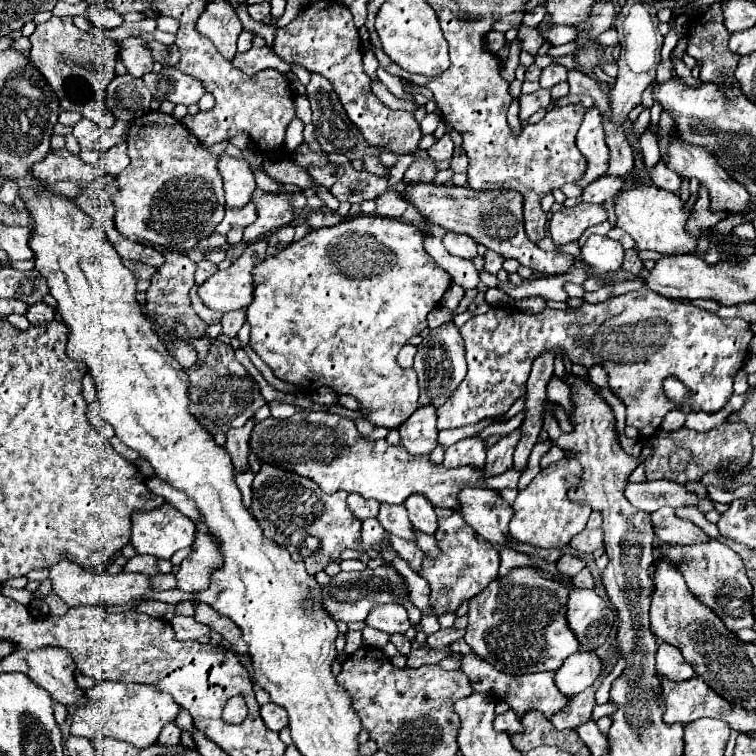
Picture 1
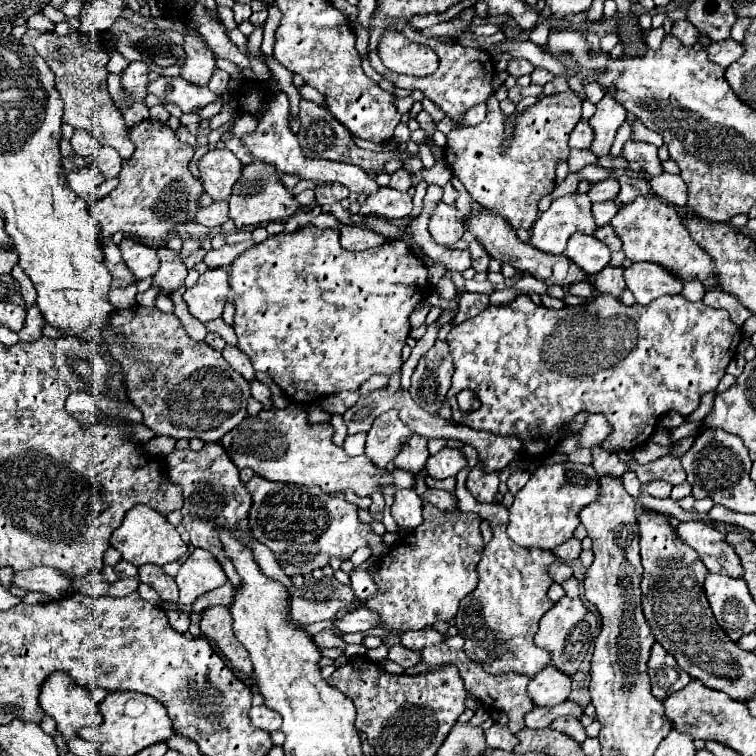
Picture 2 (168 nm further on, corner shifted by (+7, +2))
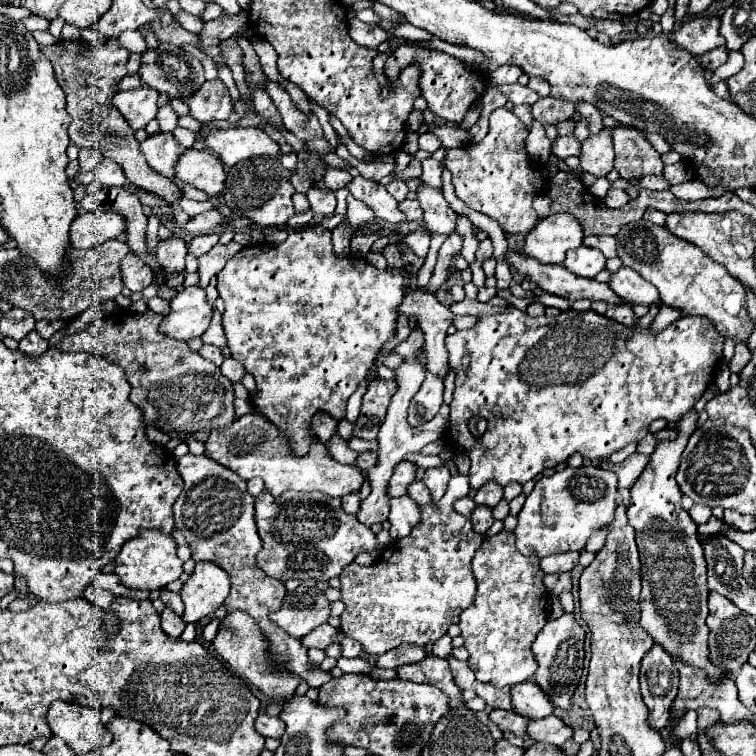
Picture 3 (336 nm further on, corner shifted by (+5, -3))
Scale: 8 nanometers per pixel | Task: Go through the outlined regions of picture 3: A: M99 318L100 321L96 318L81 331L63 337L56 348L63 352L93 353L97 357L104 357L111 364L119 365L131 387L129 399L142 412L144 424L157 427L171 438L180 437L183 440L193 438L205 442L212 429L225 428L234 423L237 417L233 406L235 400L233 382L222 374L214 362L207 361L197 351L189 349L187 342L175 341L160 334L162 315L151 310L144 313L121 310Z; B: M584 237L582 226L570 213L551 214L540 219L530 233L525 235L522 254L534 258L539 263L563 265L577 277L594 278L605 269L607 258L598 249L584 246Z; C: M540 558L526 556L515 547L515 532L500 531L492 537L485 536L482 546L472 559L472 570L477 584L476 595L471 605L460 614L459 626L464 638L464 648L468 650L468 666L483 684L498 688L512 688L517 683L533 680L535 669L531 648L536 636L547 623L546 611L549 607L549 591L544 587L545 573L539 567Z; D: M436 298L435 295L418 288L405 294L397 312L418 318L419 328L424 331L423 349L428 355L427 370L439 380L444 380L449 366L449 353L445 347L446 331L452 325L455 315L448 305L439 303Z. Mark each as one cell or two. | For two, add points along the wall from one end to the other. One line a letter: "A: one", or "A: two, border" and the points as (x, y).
A: one
B: two, border (583, 244), (571, 248), (564, 255), (563, 264)
C: one
D: one

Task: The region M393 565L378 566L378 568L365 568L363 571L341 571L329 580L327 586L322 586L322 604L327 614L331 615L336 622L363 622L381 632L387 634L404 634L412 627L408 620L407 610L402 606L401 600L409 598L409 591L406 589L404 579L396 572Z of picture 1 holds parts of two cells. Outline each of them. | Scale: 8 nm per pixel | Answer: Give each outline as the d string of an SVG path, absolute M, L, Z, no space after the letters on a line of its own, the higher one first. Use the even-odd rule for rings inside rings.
M393 565L378 566L378 568L365 568L363 571L341 571L329 580L327 586L322 586L322 604L327 614L336 622L363 622L375 606L385 603L398 603L406 597L409 591L406 589L404 579L396 572Z
M385 603L371 610L364 624L387 634L404 634L412 627L407 610L398 603Z

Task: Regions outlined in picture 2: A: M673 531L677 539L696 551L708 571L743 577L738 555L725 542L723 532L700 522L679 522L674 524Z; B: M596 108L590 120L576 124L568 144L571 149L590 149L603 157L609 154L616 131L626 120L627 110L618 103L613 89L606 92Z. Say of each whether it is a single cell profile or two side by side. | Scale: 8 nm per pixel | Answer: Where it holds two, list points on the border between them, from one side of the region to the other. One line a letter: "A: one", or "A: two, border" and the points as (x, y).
A: one
B: two, border (589, 120), (588, 122), (593, 132), (593, 139), (589, 148)

